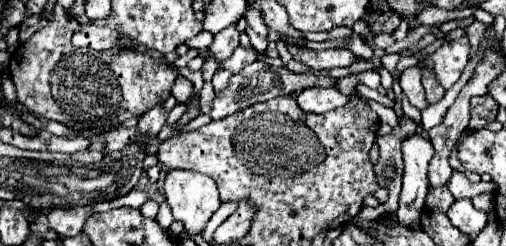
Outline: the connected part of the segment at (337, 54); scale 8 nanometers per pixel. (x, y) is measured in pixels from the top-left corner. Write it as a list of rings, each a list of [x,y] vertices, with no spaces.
[[[289,46],[288,50],[292,55],[292,58],[296,61],[301,61],[303,64],[308,66],[313,70],[322,70],[322,69],[334,69],[342,68],[351,65],[355,61],[355,55],[348,49],[339,48],[339,49],[328,49],[321,51],[313,51],[305,48],[297,48],[296,46]]]

